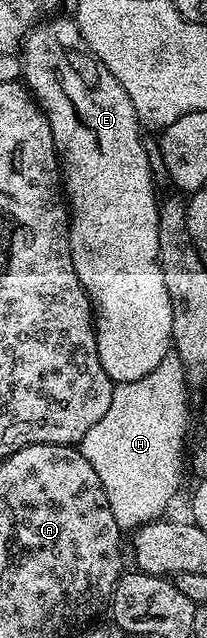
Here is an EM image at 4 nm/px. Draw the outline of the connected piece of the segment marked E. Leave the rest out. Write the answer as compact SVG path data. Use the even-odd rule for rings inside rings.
M74 18L50 19L32 27L23 41L21 79L43 108L53 133L69 204L71 264L91 298L99 360L112 384L141 381L172 350L173 333L173 305L169 305L169 289L165 289L157 253L160 200L155 199L151 159L139 136L140 121L117 77L87 48Z

